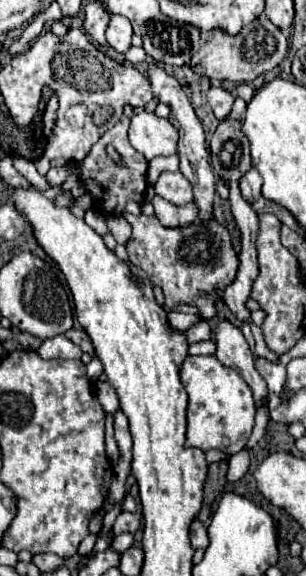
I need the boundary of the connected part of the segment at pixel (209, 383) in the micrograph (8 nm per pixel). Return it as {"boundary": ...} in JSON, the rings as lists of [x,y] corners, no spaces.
{"boundary":[[[187,356],[179,370],[181,382],[189,394],[187,406],[187,444],[189,448],[221,450],[233,456],[247,448],[247,440],[255,426],[255,400],[249,384],[223,366],[217,356]]]}

